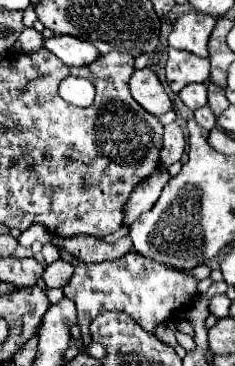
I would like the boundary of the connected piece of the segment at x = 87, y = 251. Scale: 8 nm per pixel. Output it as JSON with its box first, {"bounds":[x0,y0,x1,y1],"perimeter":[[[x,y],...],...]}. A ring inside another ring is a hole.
{"bounds":[52,235,134,261],"perimeter":[[[88,235],[82,237],[74,237],[74,239],[60,239],[60,237],[52,237],[52,243],[56,247],[64,247],[66,251],[70,251],[74,257],[82,259],[82,261],[110,261],[110,259],[118,259],[130,251],[134,251],[132,239],[126,235],[114,243],[104,243],[102,239],[92,239]]]}

